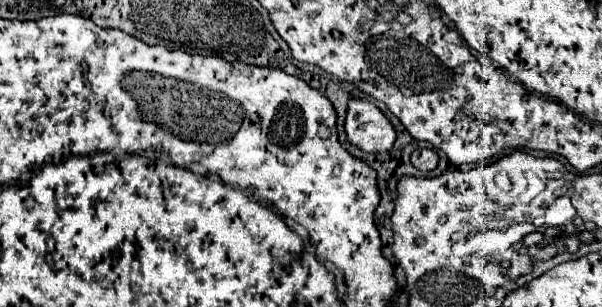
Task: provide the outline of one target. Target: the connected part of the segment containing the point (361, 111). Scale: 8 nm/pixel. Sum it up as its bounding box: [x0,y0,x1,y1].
[345,100,395,152]

